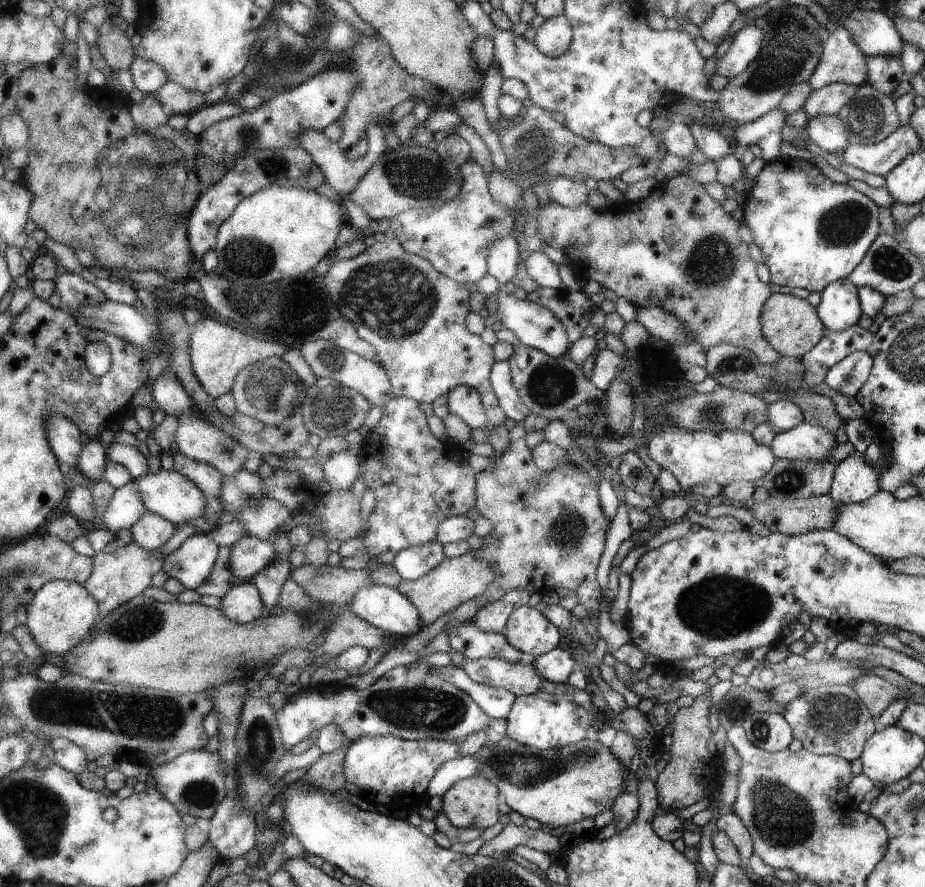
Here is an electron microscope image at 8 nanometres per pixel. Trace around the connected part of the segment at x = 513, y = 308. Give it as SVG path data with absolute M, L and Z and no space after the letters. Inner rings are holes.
M501 286L498 290L498 307L501 321L499 326L508 328L516 335L521 344L533 349L538 349L551 357L564 357L569 349L570 340L562 321L547 308L538 306L526 299L518 300L507 293Z

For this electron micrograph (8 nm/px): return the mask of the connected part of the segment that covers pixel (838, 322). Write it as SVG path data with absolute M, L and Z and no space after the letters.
M848 279L835 280L820 293L818 305L826 329L843 331L858 324L863 313L857 286Z

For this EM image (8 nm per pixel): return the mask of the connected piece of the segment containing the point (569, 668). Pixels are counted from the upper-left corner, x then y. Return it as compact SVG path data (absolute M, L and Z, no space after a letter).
M554 647L546 654L536 657L532 664L550 682L566 683L568 676L577 668L577 661L570 651Z

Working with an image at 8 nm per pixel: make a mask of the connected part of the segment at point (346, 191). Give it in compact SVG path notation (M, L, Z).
M370 123L366 126L366 139L368 140L368 152L359 159L348 158L343 150L339 147L336 141L332 141L324 131L316 129L304 131L303 135L299 136L299 146L306 152L311 153L311 156L316 160L320 169L323 169L324 176L327 177L327 182L330 186L338 192L343 199L349 198L352 191L362 183L362 178L365 172L371 170L374 163L384 154L388 149L385 142L384 128L378 126L376 123Z

